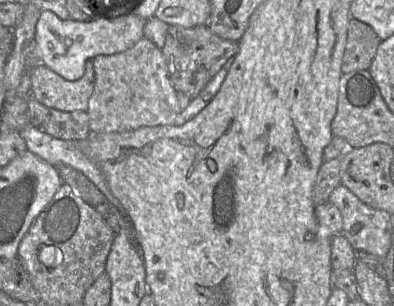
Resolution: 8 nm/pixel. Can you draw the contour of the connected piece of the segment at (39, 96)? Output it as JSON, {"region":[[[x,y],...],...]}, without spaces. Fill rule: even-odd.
{"region":[[[93,59],[85,62],[85,73],[76,81],[68,81],[54,72],[43,63],[37,64],[31,70],[31,96],[38,102],[49,108],[54,108],[63,112],[86,111],[89,99],[95,88],[95,72]]]}

